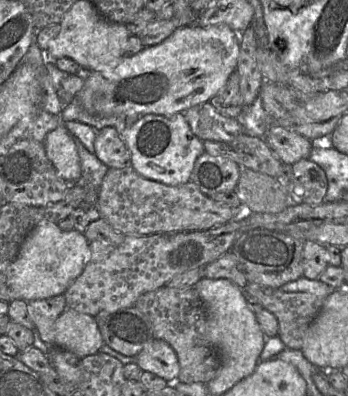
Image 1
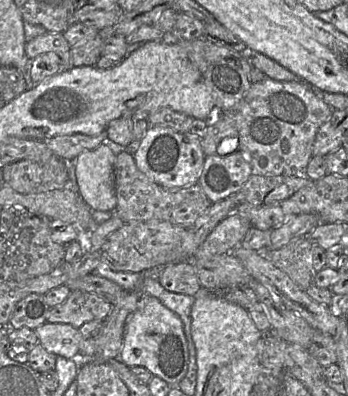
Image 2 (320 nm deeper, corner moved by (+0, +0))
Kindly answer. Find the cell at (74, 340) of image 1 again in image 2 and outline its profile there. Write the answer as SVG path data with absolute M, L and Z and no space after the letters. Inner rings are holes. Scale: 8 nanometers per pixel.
M48 323L35 329L38 342L48 352L67 359L79 354L80 332L70 324Z

